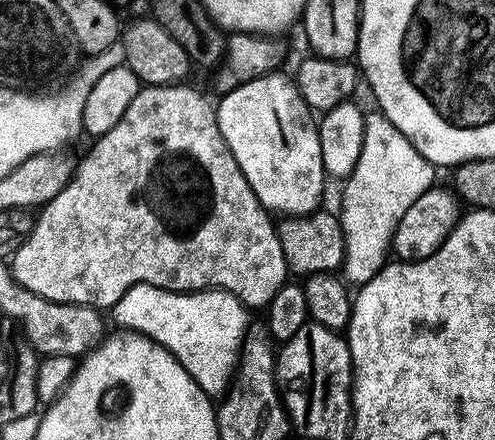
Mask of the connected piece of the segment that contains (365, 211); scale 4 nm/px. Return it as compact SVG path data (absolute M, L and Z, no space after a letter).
M365 113L362 152L358 164L343 183L344 199L338 209L340 227L344 230L342 274L349 283L366 283L386 265L392 236L402 216L406 216L406 208L418 196L433 189L436 173L437 167L421 156L412 141L398 132L386 115Z

